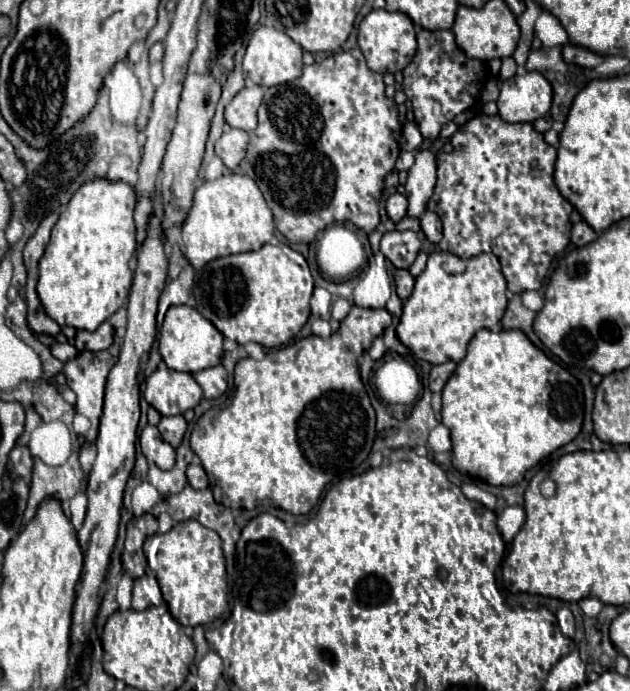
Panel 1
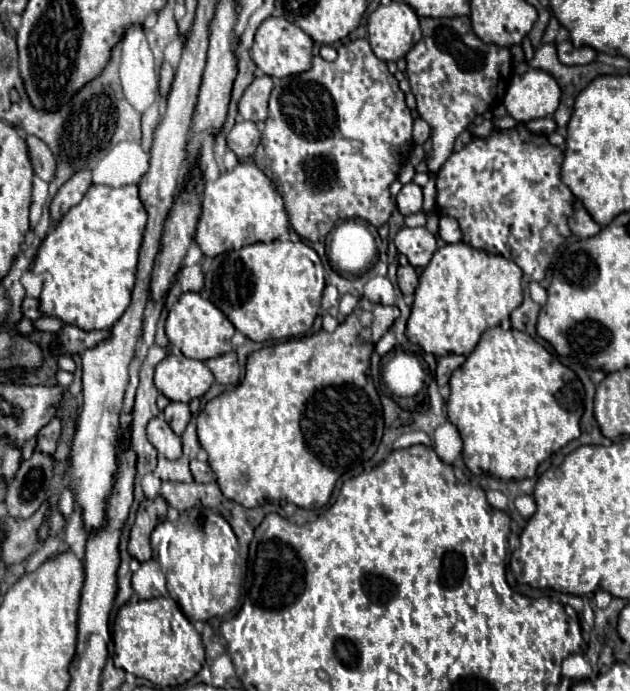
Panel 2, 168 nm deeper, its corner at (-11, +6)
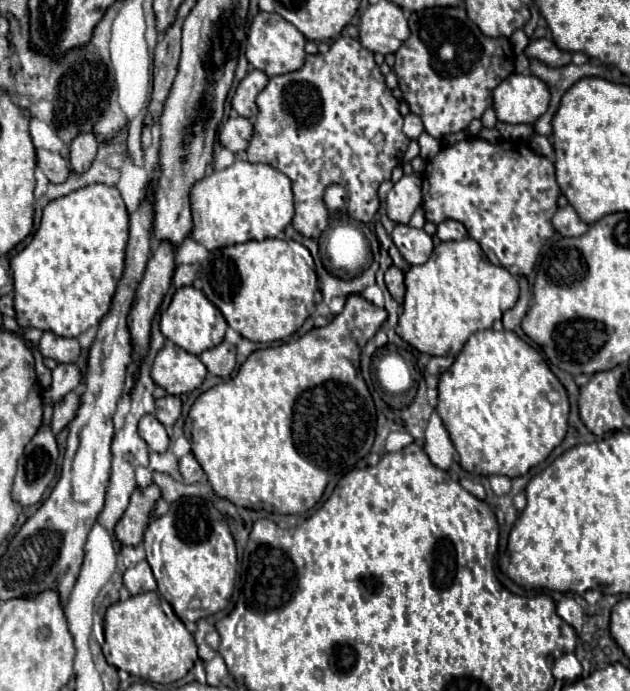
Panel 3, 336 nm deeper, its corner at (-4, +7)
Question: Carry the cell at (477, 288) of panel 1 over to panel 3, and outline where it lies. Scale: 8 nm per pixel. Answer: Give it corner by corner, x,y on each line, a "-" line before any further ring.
472,237
460,241
444,241
434,247
432,257
424,265
414,265
404,275
406,303
402,303
402,315
398,319
398,335
420,353
428,355
458,355
466,339
482,329
490,329
496,319
502,317
518,301
518,281
504,267
492,265
480,245

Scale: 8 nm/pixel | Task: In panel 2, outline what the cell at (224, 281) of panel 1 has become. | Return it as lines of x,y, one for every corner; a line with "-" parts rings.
275,240
269,244
251,244
241,250
225,252
213,258
211,270
205,274
203,296
211,300
233,326
255,342
283,340
293,336
303,336
311,326
321,308
321,292
325,288
325,270
318,254
304,241

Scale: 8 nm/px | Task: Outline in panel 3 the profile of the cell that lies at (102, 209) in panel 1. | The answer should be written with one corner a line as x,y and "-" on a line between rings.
94,183
76,189
64,197
52,199
42,215
40,229
34,233
32,243
10,259
14,279
14,309
20,327
36,327
52,331
60,337
78,337
80,333
96,327
108,313
116,285
124,273
124,253
128,243
128,213
116,187

